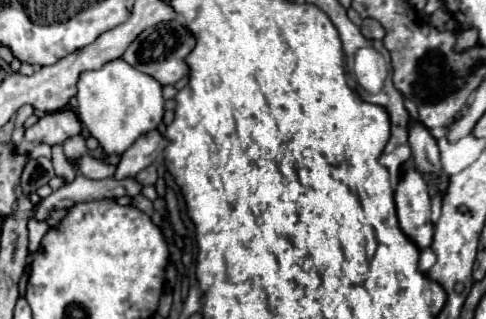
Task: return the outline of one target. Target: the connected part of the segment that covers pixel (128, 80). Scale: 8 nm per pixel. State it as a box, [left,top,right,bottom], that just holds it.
[78,58,164,154]

